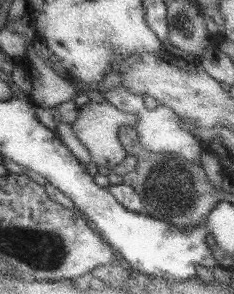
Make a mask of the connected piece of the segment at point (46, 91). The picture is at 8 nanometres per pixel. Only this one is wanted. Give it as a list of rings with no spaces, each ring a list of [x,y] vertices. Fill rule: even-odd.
[[[32,41],[25,44],[25,50],[28,61],[38,72],[38,78],[32,80],[34,104],[42,108],[52,108],[62,101],[66,102],[77,96],[74,82],[71,84],[59,77],[51,67],[46,65],[34,52]]]

